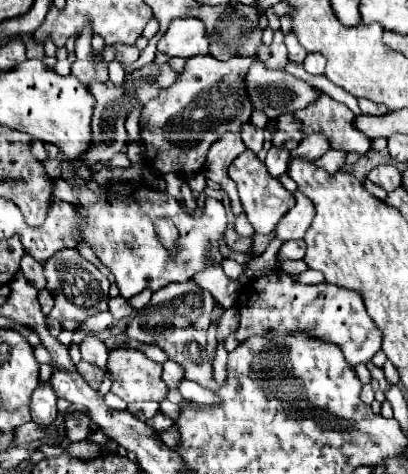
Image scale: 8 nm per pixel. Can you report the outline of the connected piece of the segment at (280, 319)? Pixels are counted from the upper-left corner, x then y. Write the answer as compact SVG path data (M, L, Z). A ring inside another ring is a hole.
M279 270L277 274L265 274L247 284L239 296L237 308L241 322L235 338L239 344L251 336L263 336L265 332L279 336L285 336L285 332L305 332L309 336L319 336L319 340L337 344L349 366L367 364L381 350L381 330L365 312L361 296L337 288L335 284L307 286Z

